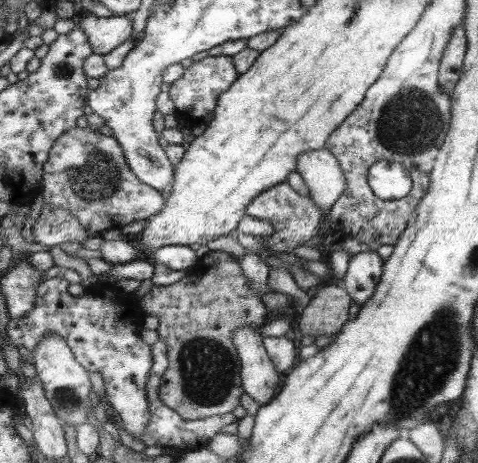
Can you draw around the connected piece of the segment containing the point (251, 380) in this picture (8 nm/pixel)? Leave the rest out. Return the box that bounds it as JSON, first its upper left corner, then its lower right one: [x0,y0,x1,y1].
[233,327,279,405]

